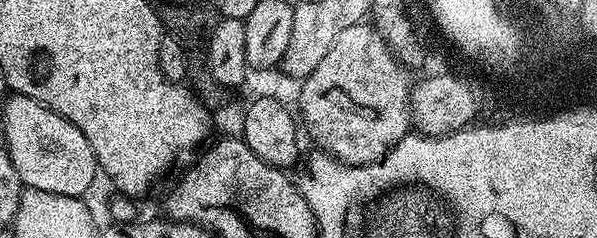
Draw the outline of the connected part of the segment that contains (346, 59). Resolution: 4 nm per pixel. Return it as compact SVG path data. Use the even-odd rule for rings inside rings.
M373 25L344 28L324 60L316 64L307 78L301 79L302 91L296 107L301 125L305 133L307 130L314 137L319 151L339 162L348 166L379 162L403 136L411 133L410 76L411 71L395 58Z

